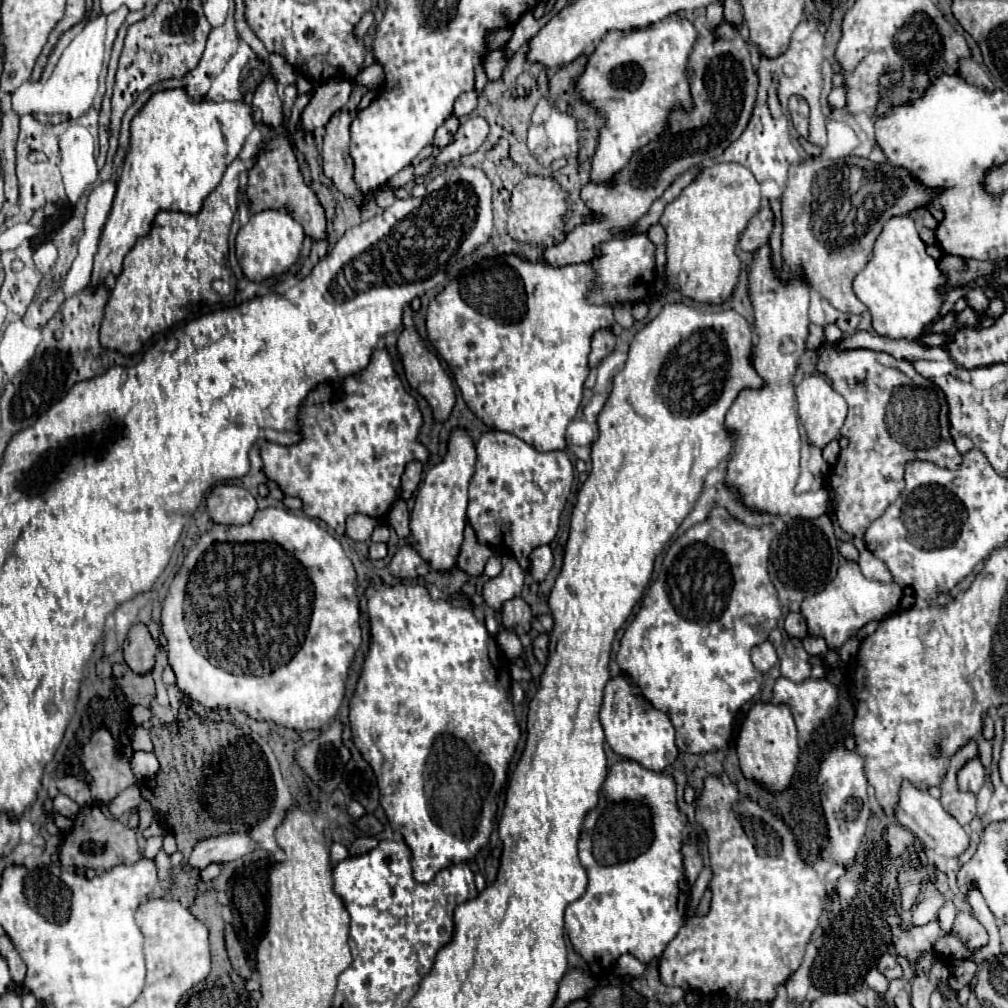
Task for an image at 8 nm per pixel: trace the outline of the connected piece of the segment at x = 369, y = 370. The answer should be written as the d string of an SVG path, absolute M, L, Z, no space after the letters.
M376 349L370 365L344 381L344 399L332 403L330 387L320 385L302 405L302 441L284 447L262 441L260 457L266 477L276 481L286 495L304 501L308 517L324 521L336 533L344 533L348 515L364 513L374 519L388 515L400 491L400 475L412 459L426 461L428 451L416 443L422 415L414 397L406 395L394 373L388 351Z

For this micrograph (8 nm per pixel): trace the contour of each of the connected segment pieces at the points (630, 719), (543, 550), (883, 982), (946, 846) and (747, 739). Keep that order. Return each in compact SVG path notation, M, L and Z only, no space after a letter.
M618 675L606 685L600 721L606 731L606 741L610 749L620 757L640 763L644 769L664 771L664 767L678 757L678 749L674 745L674 727L668 715L652 709L624 675Z
M544 545L544 547L534 549L534 553L530 555L530 561L532 561L532 565L530 565L532 577L536 581L544 581L544 577L552 569L552 551L550 551L550 547Z
M874 967L868 975L866 975L866 985L872 987L878 993L884 993L888 989L888 979L878 971L878 967Z
M902 781L902 785L900 785L898 803L896 803L896 809L894 809L894 819L900 825L904 825L906 829L910 829L922 845L926 845L928 849L932 849L932 851L936 851L944 857L958 857L970 845L970 835L964 831L962 825L958 825L958 821L954 821L954 817L950 817L942 809L940 799L932 797L928 791L918 789L910 781Z
M756 703L740 729L738 735L738 761L742 767L742 773L746 777L754 777L756 781L764 783L768 789L786 789L790 783L790 777L794 775L794 765L798 761L798 731L794 725L794 717L788 705L776 705L776 703Z

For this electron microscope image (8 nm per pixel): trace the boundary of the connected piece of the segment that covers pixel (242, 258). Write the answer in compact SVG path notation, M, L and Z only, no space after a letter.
M266 209L250 215L250 221L244 227L240 227L236 235L236 257L248 279L262 281L266 277L288 271L290 265L294 265L298 259L302 241L304 241L304 229L292 215Z

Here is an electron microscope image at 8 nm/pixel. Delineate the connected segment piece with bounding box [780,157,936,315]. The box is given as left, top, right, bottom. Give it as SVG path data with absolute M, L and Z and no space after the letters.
M810 157L792 165L788 169L788 181L784 193L780 197L782 203L782 257L788 269L796 275L798 267L802 267L804 277L816 291L828 299L836 309L848 313L862 313L866 305L854 297L852 279L862 265L870 259L872 245L882 231L884 223L894 215L908 215L916 207L924 207L936 193L924 189L918 181L914 181L906 169L898 169L890 163L872 163L868 159L846 157L846 159L816 159Z

